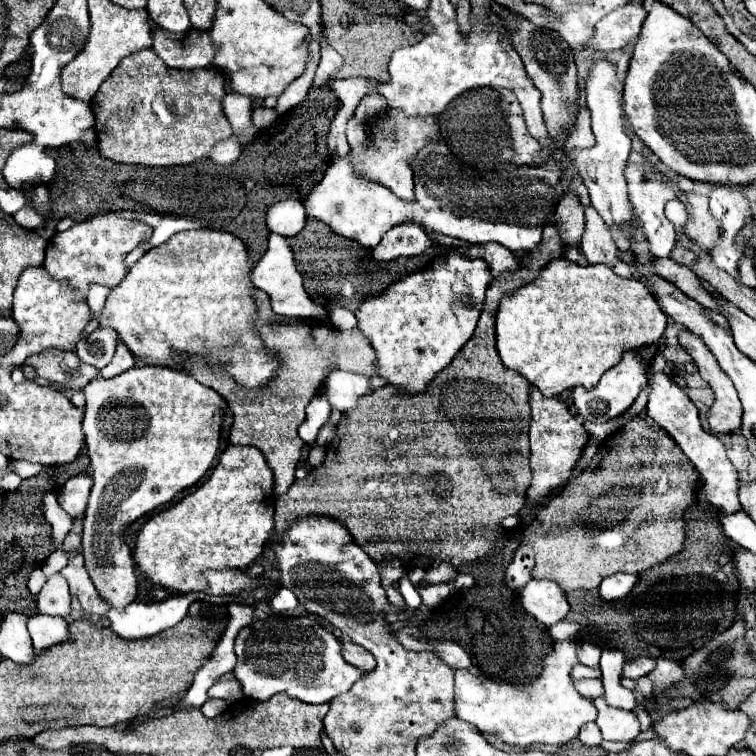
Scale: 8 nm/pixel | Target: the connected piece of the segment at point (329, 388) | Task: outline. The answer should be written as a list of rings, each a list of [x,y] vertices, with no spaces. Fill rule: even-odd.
[[[332,371],[326,379],[326,397],[332,409],[348,411],[356,405],[358,397],[370,393],[370,379],[346,371]]]

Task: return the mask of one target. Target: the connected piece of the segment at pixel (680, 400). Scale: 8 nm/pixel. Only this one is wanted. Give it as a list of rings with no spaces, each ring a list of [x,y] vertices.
[[[656,371],[652,375],[650,387],[652,389],[650,389],[650,397],[648,397],[648,415],[662,429],[668,431],[668,435],[678,443],[678,447],[684,451],[684,455],[702,473],[702,477],[704,477],[702,495],[706,497],[706,503],[716,507],[716,509],[722,509],[726,513],[738,511],[740,509],[740,503],[738,503],[738,473],[736,473],[734,465],[730,463],[730,459],[726,457],[726,449],[724,449],[722,441],[716,435],[706,433],[702,429],[700,419],[698,419],[698,409],[688,399],[688,395],[664,371]]]

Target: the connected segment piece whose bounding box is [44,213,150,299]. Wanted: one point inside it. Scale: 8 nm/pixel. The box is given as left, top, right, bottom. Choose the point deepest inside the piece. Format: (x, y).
(91, 252)

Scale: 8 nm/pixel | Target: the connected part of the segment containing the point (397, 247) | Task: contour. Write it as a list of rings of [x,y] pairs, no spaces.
[[[396,225],[390,229],[378,247],[372,251],[378,261],[392,261],[396,257],[416,257],[422,253],[434,253],[438,249],[436,241],[432,241],[420,225]]]

